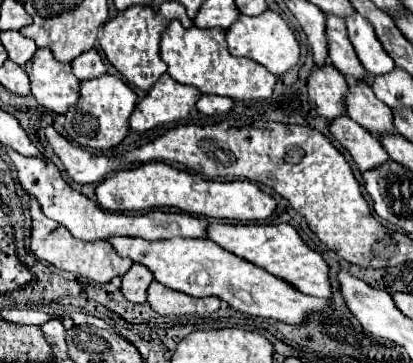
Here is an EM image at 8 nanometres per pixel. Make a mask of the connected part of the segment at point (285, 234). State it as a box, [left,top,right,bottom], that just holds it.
[207,223,331,297]

